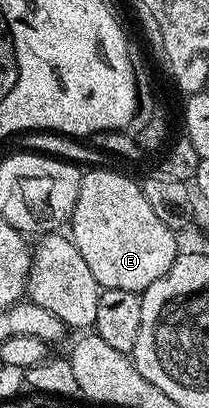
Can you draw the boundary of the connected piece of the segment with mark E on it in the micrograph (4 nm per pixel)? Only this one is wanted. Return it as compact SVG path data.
M91 167L80 176L77 203L69 222L69 236L77 251L81 251L81 259L85 259L99 286L142 294L144 289L157 283L169 267L173 267L177 256L177 233L157 219L138 180L134 181L123 173L114 173L112 169Z

